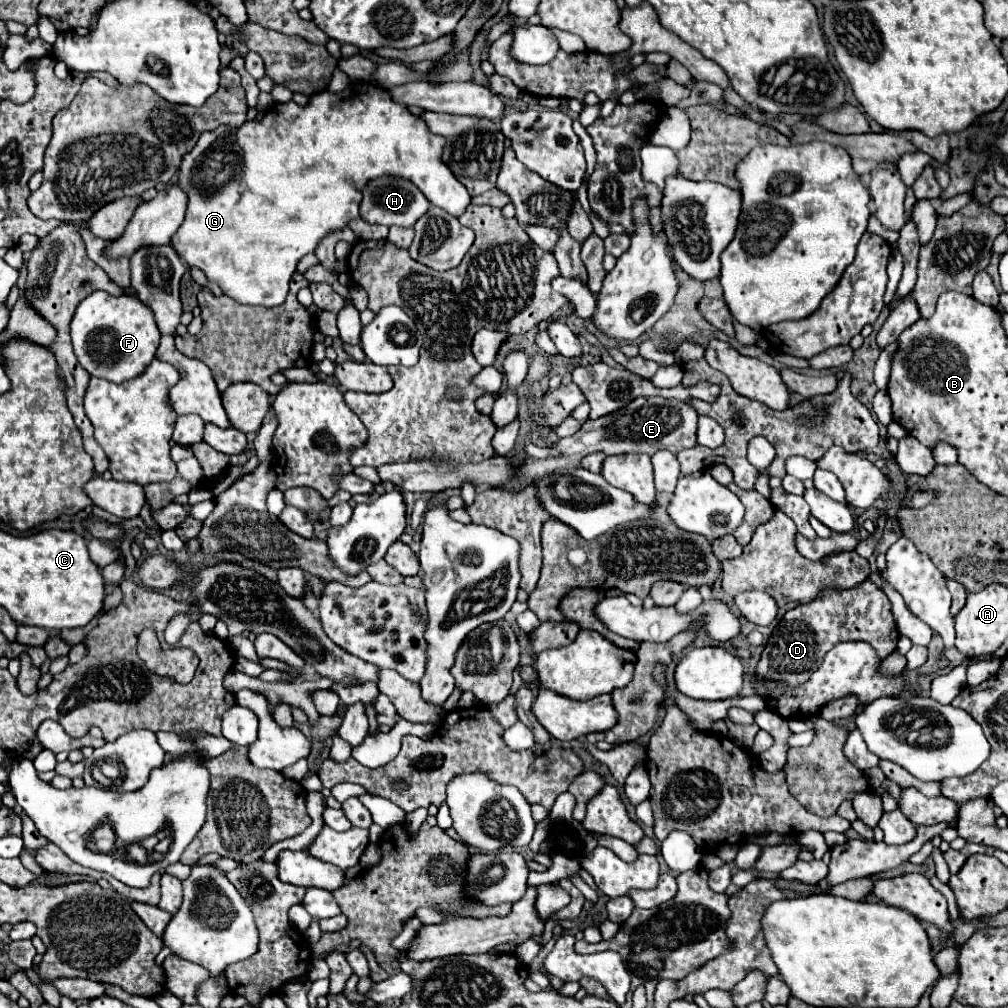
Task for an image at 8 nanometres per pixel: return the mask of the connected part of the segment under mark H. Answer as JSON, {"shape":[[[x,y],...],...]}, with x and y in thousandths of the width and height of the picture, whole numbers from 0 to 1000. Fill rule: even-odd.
{"shape":[[[377,175],[377,177],[365,179],[365,183],[359,187],[357,216],[363,218],[365,222],[407,226],[425,206],[427,206],[427,200],[423,198],[423,194],[407,179],[401,179],[397,175]]]}

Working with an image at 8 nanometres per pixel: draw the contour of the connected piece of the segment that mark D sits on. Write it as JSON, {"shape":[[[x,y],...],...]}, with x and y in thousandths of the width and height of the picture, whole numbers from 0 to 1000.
{"shape":[[[863,575],[845,585],[819,585],[815,593],[782,605],[762,633],[750,667],[764,675],[796,679],[796,675],[802,675],[804,669],[812,665],[819,647],[839,635],[861,637],[873,653],[879,653],[885,645],[889,645],[891,623],[883,607],[883,595],[879,595],[879,589],[867,583]]]}

